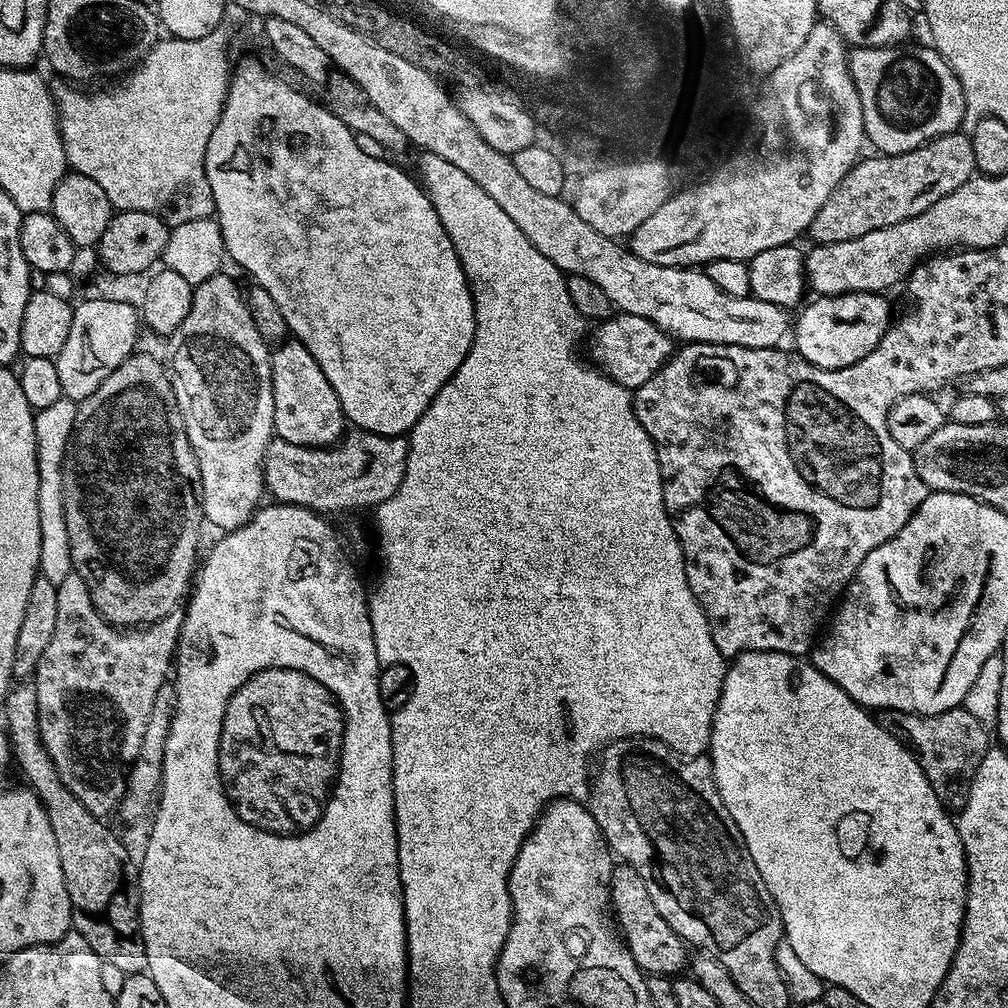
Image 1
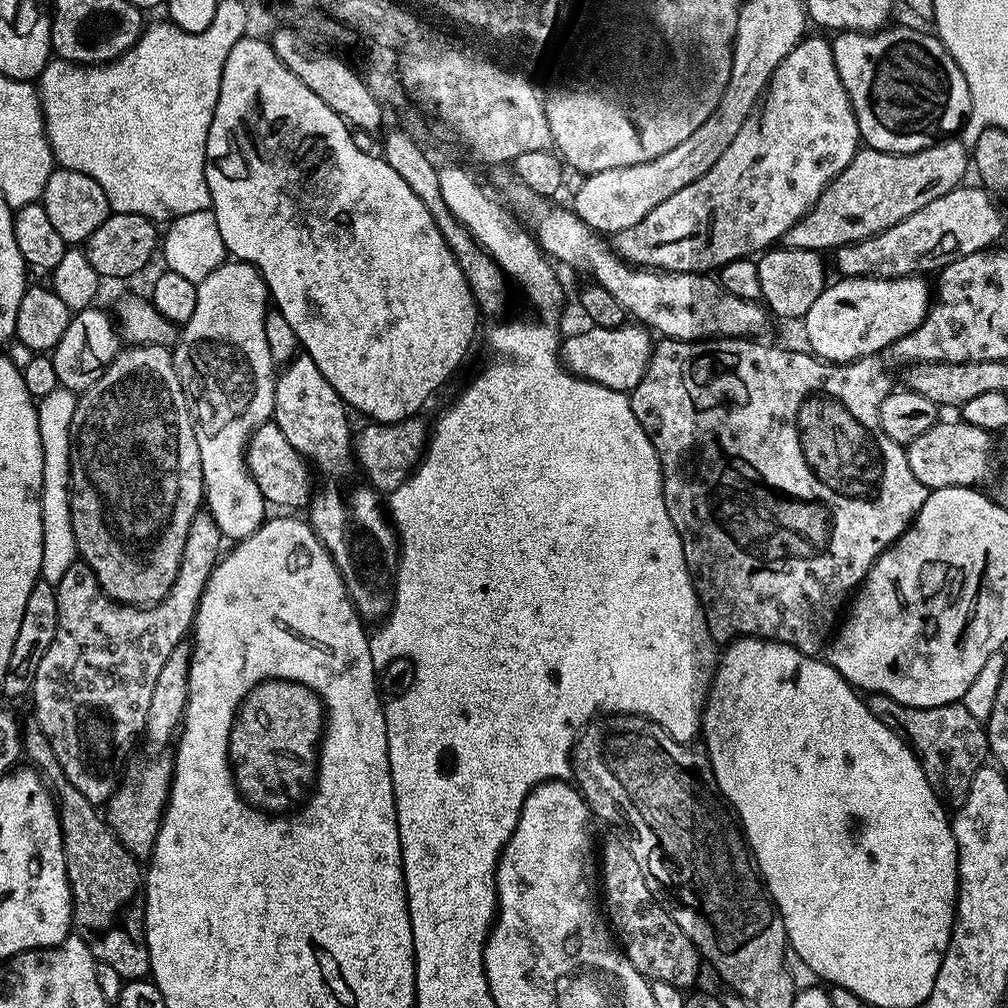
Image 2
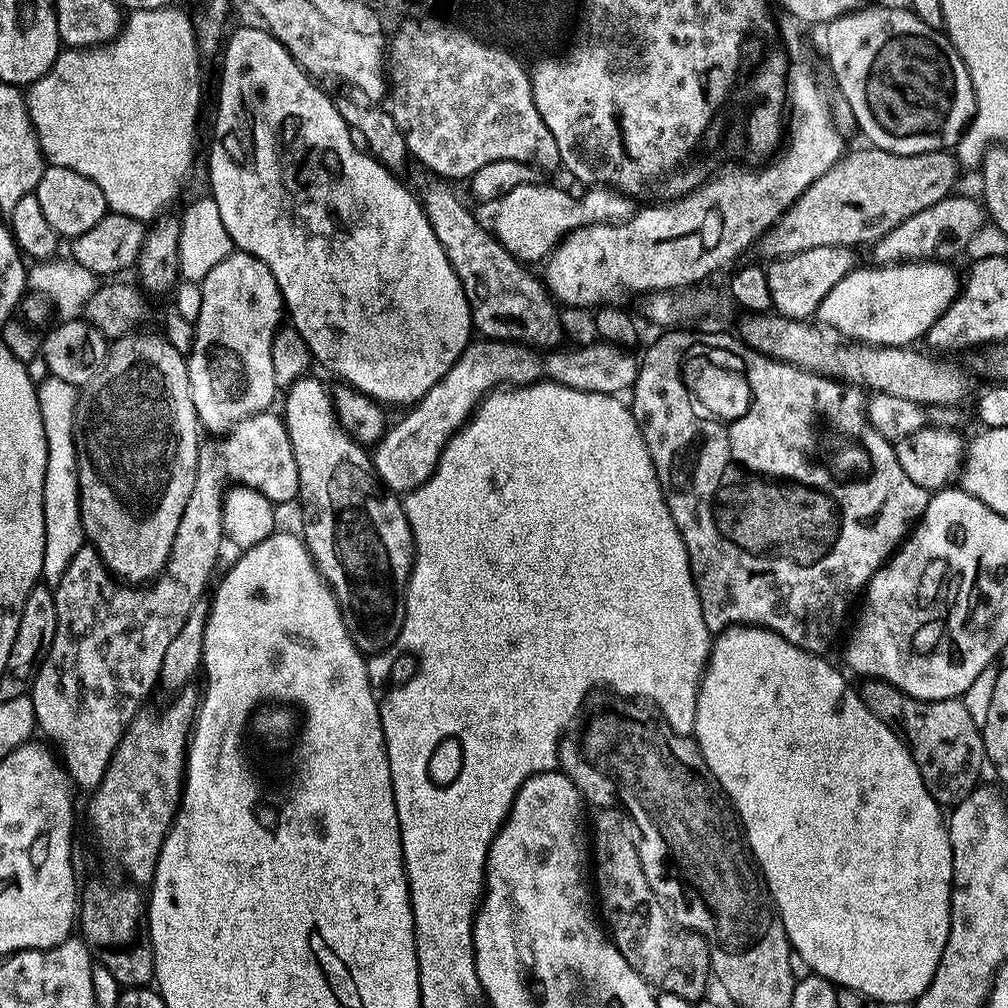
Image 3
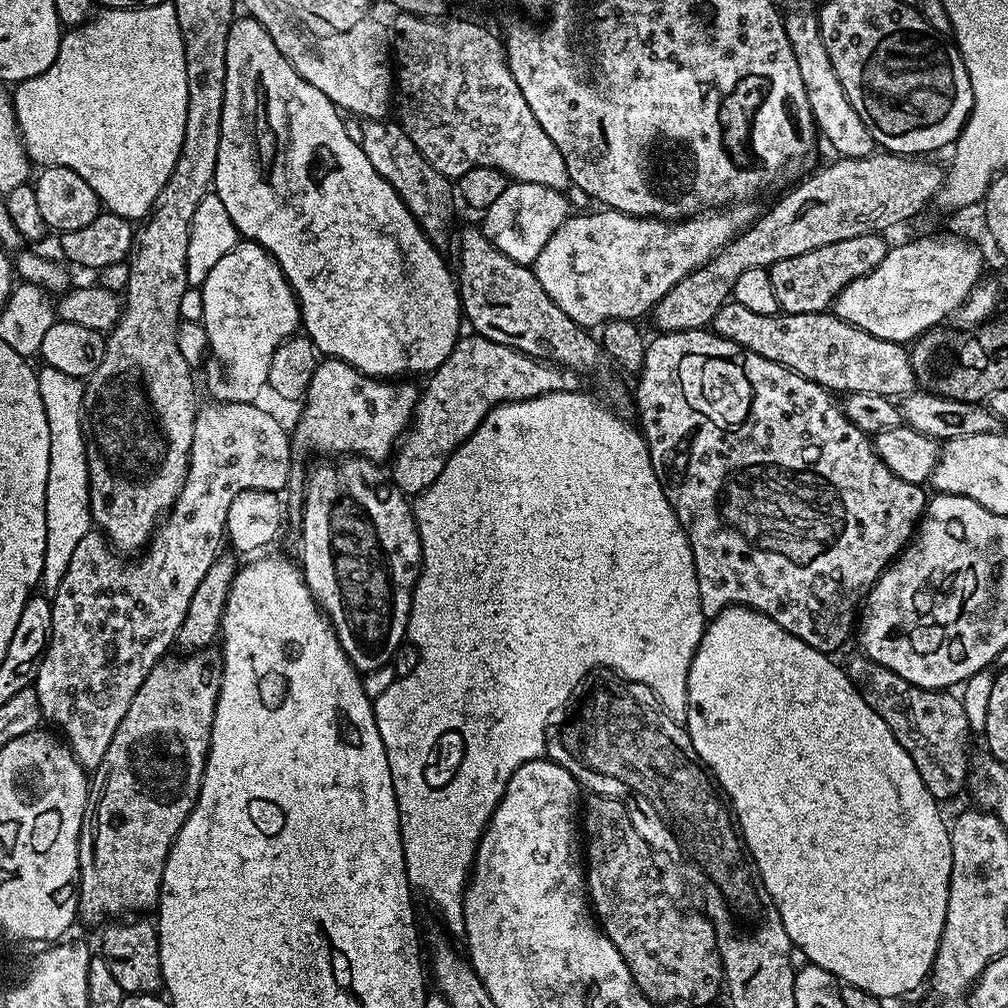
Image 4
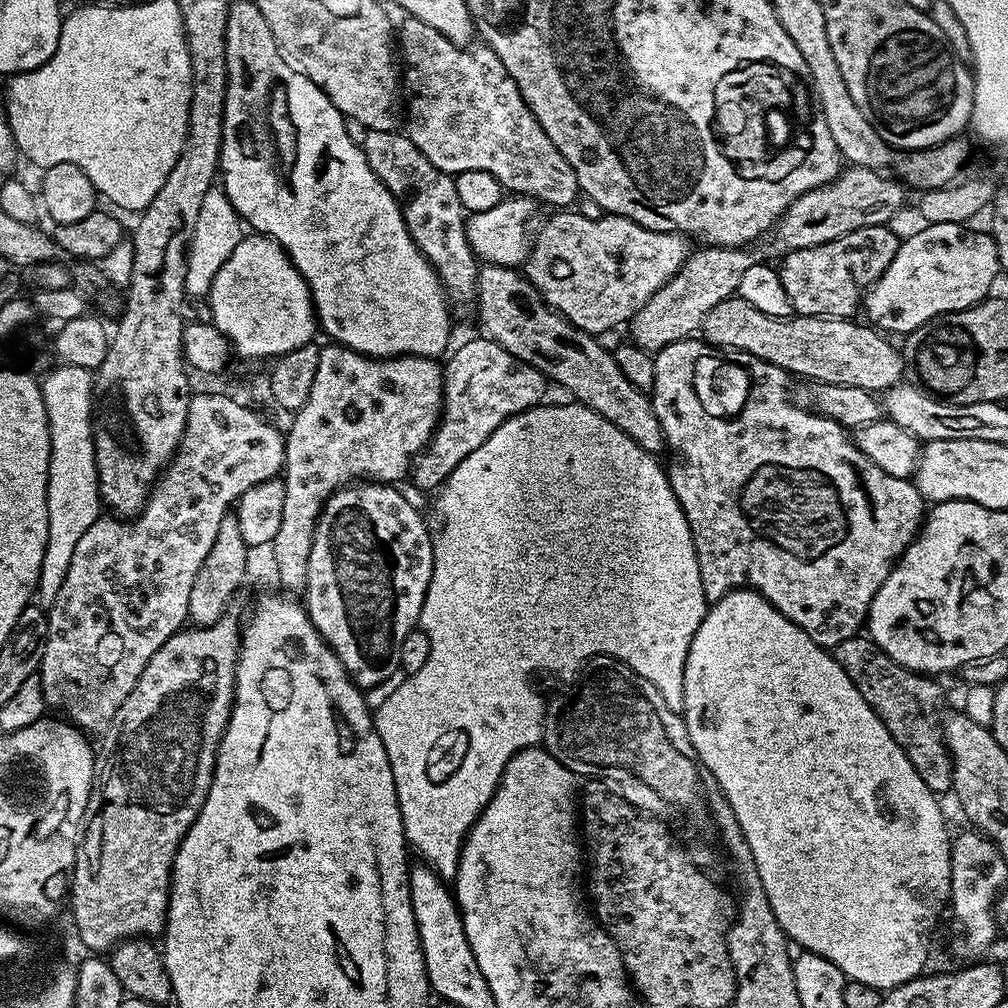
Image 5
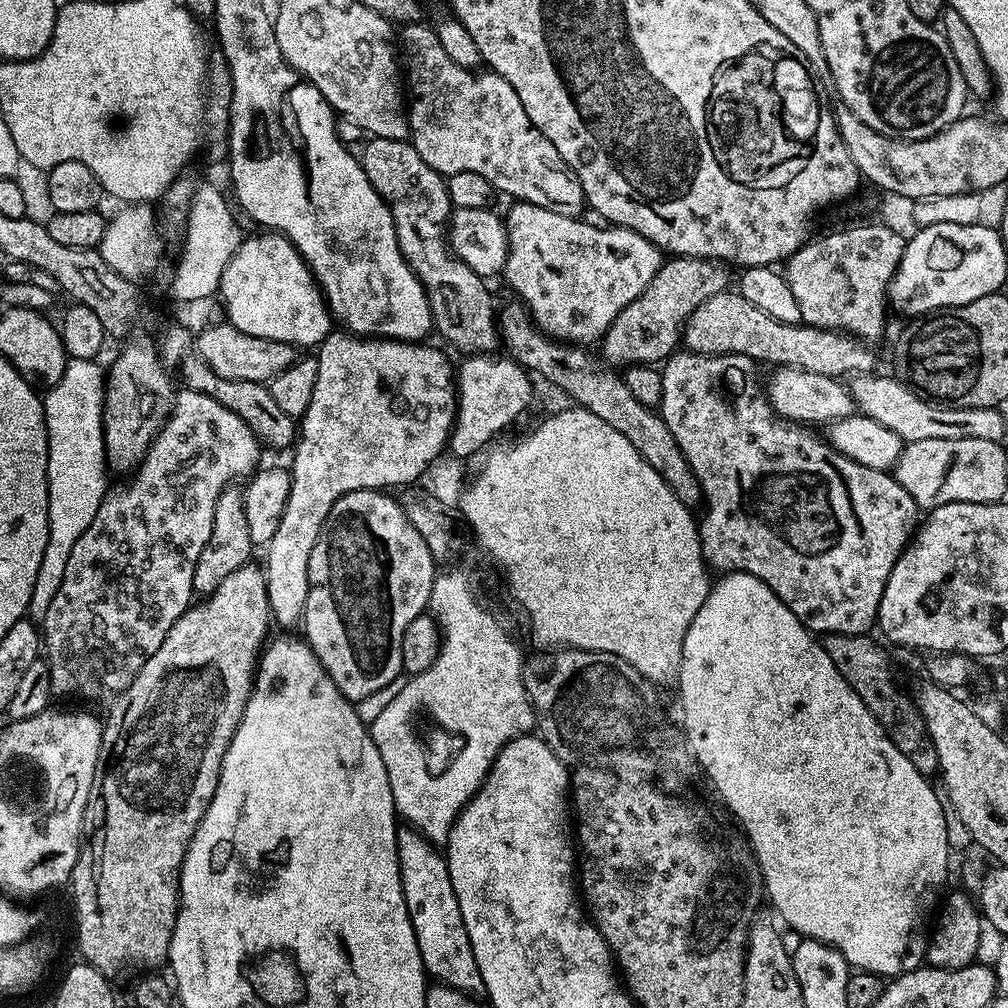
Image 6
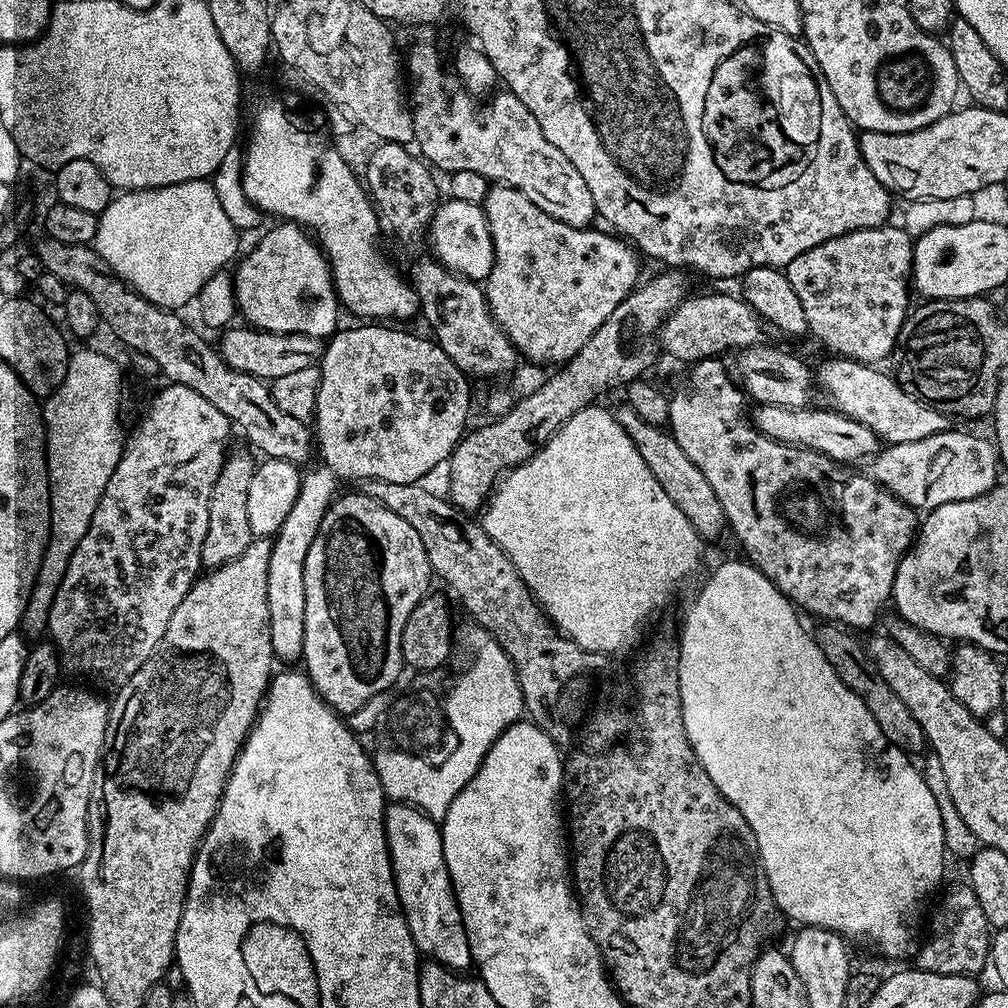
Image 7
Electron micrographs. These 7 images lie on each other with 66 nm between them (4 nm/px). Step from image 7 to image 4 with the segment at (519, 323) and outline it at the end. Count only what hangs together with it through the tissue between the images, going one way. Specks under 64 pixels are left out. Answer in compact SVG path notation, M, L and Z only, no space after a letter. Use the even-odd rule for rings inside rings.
M737 202L727 210L709 210L671 222L628 216L615 210L596 210L600 212L592 212L589 216L572 214L565 224L554 230L546 246L542 246L534 271L538 282L542 282L542 290L546 290L546 294L558 302L558 307L583 328L596 330L608 320L639 321L640 316L647 317L651 313L673 286L723 252L736 236L753 224L758 215L754 205L752 202Z

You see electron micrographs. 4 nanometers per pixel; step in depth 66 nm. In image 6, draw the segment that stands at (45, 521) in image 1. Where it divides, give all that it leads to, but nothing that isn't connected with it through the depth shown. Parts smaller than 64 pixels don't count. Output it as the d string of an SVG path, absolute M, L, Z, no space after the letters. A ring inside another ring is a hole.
M45 395L42 403L48 427L48 541L46 554L42 554L42 566L38 566L38 579L34 581L34 594L28 603L27 615L36 622L43 621L46 610L50 610L54 594L58 594L58 586L62 586L70 550L74 550L74 542L82 538L86 526L94 522L94 514L98 514L98 506L110 487L110 469L104 454L104 416L84 416L84 412L96 412L96 404L104 404L104 400L52 400Z

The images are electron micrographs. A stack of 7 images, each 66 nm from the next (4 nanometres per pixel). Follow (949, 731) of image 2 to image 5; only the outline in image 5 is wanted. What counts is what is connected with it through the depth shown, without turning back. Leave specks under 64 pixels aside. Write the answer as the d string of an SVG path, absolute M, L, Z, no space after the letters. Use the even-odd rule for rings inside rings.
M857 634L846 638L834 650L834 655L838 666L846 670L846 678L854 682L858 694L866 698L870 710L878 714L878 718L890 730L894 742L898 747L907 751L913 764L918 770L918 778L926 782L926 786L934 793L943 794L951 789L952 786L952 765L950 757L946 751L946 745L942 739L942 715L940 716L940 707L944 704L944 692L935 684L933 677L928 674L911 672L908 668L903 668L898 662L894 662L890 657L876 645L867 635Z

